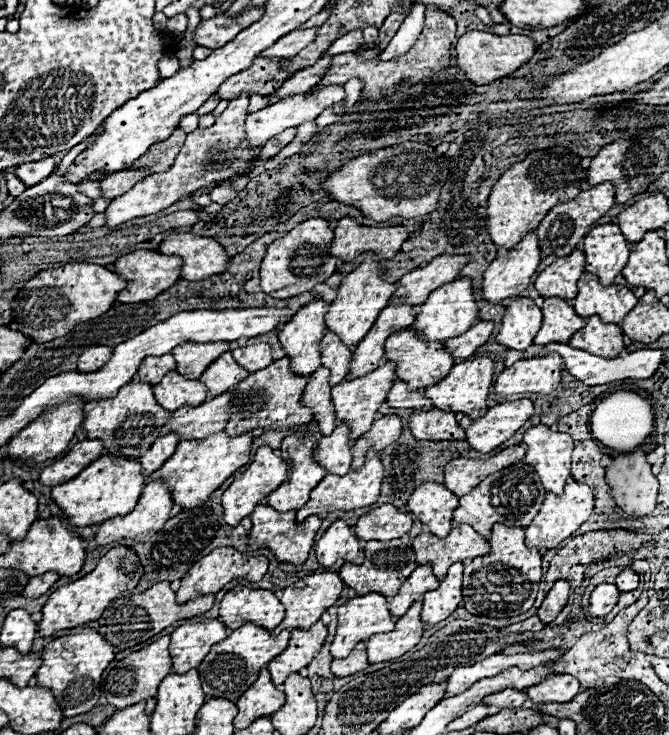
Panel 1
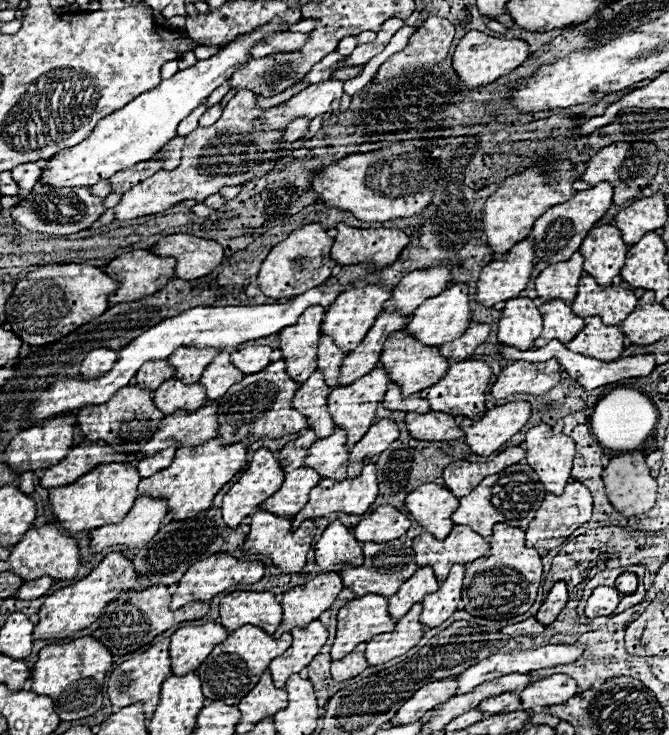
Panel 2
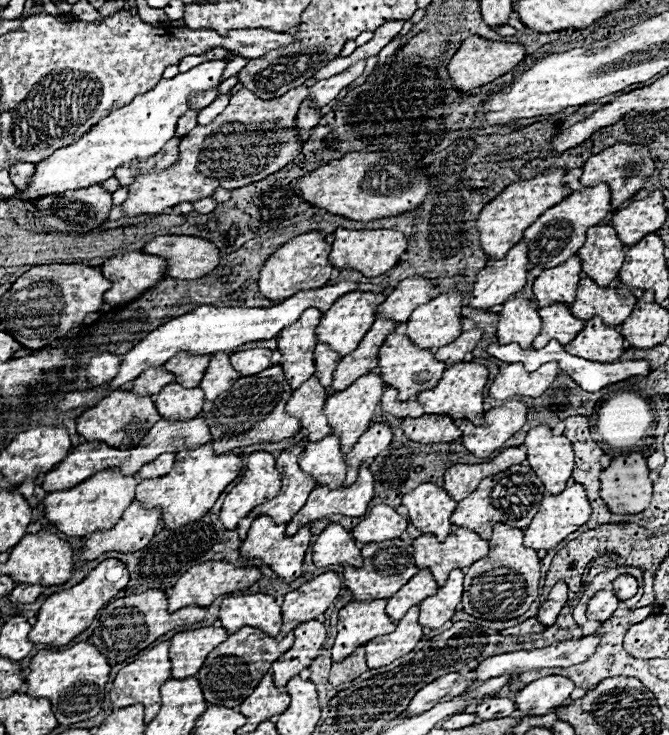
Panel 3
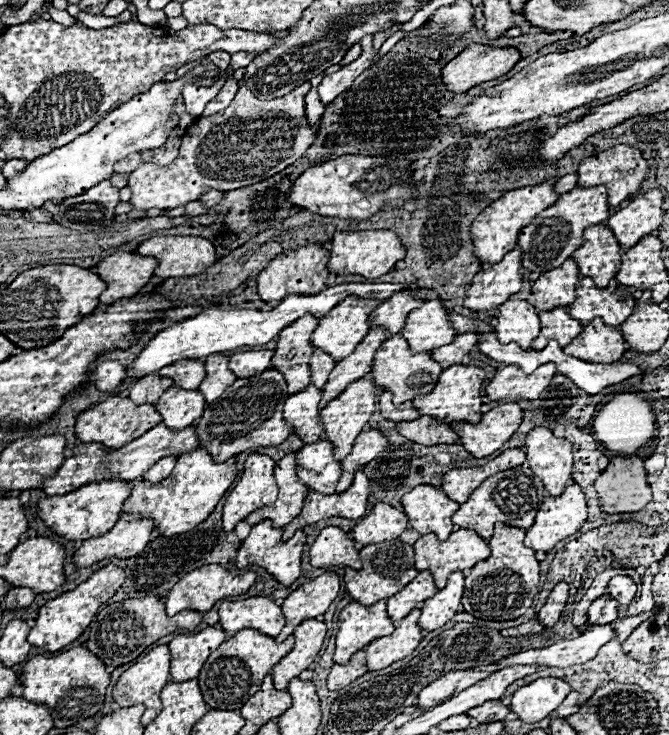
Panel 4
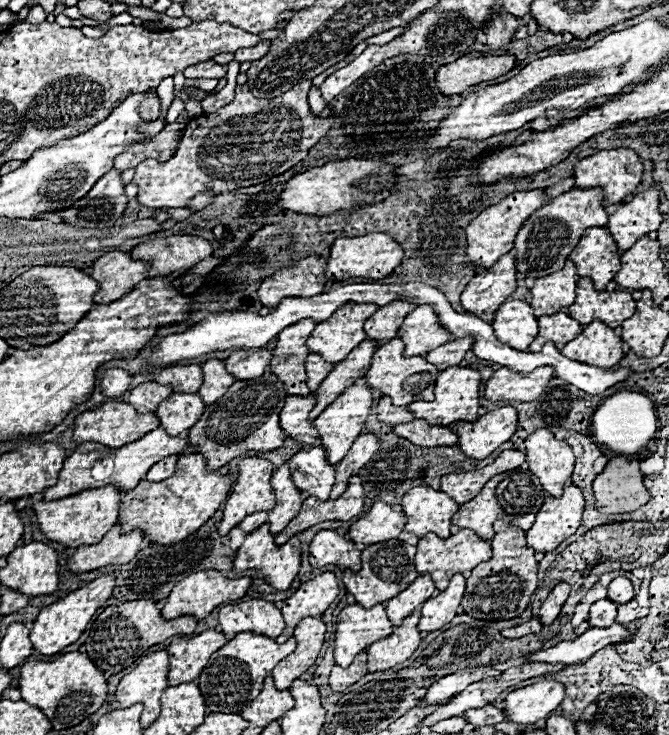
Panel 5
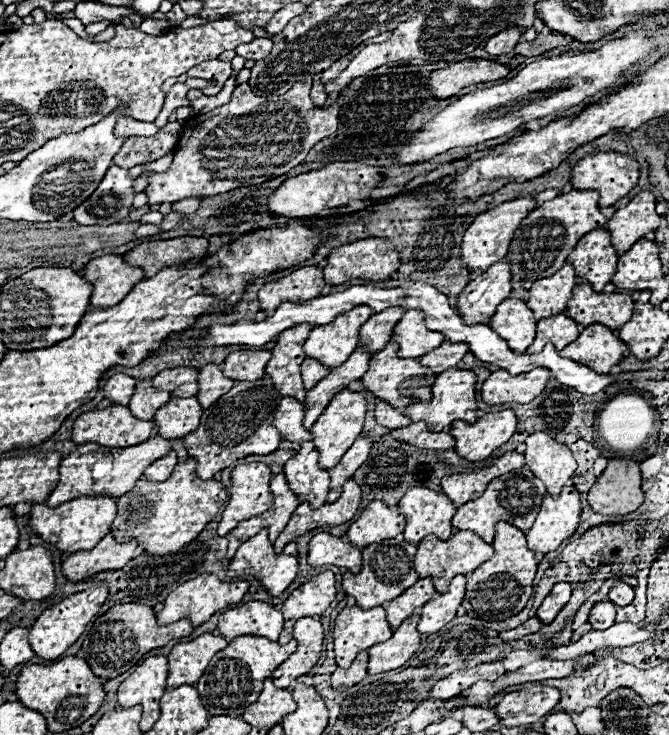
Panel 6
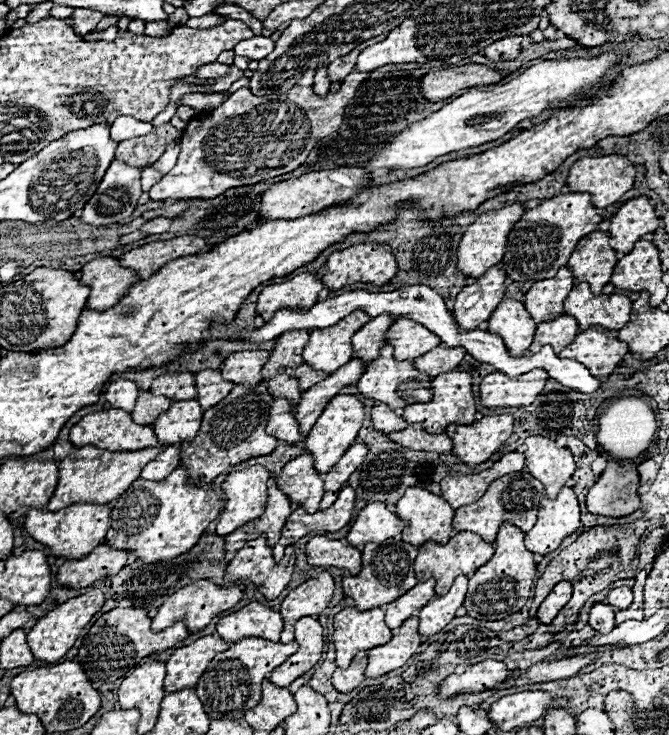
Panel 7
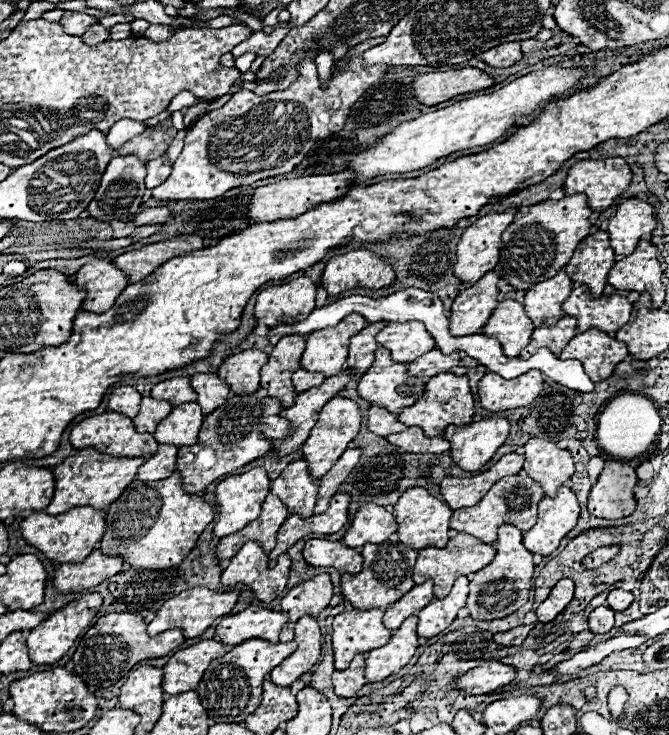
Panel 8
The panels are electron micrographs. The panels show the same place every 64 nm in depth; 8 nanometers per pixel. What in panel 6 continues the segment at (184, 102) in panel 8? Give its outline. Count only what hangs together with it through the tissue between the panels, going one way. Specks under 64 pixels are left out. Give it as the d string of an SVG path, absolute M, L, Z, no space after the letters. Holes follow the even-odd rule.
M228 78L224 88L216 96L200 96L200 98L192 100L190 106L196 112L210 112L210 108L218 108L218 106L226 104L226 100L230 100L230 96L232 96L232 90L234 90L234 78Z

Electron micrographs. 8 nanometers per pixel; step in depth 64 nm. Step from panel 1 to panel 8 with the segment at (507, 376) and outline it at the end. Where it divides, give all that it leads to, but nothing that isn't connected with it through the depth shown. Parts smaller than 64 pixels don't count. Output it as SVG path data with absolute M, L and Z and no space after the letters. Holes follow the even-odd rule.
M530 370L514 380L504 380L498 374L488 372L478 382L478 398L482 408L490 412L502 412L502 410L514 410L530 406L532 400L542 390L544 376L538 370Z

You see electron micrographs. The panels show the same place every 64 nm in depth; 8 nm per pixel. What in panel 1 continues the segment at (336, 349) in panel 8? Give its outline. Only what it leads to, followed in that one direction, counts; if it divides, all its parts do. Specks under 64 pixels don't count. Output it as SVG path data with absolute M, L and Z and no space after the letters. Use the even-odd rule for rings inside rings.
M366 256L366 260L360 264L360 268L356 268L342 280L342 284L338 288L338 296L330 304L330 310L326 314L328 332L338 334L342 344L346 344L348 348L354 348L366 336L366 332L370 332L370 328L374 326L374 320L378 318L378 312L382 312L382 308L386 308L390 296L394 294L394 288L396 288L396 284L388 284L384 280L380 264L376 260L372 260L372 256Z

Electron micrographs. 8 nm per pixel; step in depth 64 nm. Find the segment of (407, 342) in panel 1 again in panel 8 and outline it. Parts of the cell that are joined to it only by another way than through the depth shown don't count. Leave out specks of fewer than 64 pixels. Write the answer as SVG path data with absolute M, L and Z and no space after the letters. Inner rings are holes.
M386 348L374 352L374 362L358 382L358 394L372 406L386 408L396 414L398 410L412 406L424 390L424 382L408 376L406 364L390 360Z

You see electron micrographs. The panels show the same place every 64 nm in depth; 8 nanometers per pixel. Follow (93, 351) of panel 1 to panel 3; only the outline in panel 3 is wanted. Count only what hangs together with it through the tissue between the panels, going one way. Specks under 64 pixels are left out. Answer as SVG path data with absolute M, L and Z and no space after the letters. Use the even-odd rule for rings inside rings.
M98 354L94 358L90 358L88 366L84 368L86 378L94 384L94 386L104 386L108 380L112 380L118 374L118 368L122 364L122 356L114 356L114 354Z

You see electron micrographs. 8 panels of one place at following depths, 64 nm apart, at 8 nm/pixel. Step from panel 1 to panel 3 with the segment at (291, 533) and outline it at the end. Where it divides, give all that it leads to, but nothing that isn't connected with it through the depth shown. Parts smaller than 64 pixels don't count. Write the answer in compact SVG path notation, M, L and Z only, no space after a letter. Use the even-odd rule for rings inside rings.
M258 516L248 530L246 540L240 546L240 558L260 558L266 566L270 566L284 582L292 582L302 574L302 560L304 552L310 544L310 530L304 526L294 536L284 534L286 524L276 524L270 516Z

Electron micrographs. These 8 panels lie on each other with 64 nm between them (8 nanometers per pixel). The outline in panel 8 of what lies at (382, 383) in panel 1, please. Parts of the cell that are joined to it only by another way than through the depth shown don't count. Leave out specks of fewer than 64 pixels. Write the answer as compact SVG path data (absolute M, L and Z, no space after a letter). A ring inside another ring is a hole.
M332 398L318 416L316 426L312 428L308 440L302 446L302 458L308 462L308 472L314 480L322 478L332 466L334 460L338 460L338 456L342 456L342 452L348 448L348 444L354 440L354 436L358 434L362 424L362 414L356 402L352 402L350 398Z

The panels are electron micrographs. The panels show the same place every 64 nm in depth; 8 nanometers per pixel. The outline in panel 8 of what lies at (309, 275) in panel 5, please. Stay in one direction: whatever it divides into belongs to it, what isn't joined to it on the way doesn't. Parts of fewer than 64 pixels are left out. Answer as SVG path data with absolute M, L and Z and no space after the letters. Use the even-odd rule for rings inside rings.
M298 278L284 286L272 286L262 290L256 300L256 320L274 328L282 322L306 320L314 310L318 286L310 278Z

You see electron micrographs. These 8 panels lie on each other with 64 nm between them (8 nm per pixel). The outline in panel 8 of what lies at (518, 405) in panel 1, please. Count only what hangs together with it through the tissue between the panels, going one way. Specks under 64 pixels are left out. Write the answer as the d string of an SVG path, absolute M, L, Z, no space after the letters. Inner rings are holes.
M484 418L468 426L448 426L442 436L450 442L450 458L466 472L480 470L504 444L510 432L506 418Z

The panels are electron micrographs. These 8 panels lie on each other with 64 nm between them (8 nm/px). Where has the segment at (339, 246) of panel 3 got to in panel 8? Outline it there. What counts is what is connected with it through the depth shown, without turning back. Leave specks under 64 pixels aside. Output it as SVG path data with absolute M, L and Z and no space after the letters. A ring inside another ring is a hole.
M352 250L332 258L322 272L322 288L330 298L350 288L380 290L394 282L394 270L370 250Z

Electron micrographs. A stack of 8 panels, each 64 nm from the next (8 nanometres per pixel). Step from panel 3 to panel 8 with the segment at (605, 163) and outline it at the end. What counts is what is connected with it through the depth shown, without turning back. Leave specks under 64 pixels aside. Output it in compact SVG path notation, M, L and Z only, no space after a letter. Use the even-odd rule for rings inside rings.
M622 158L586 160L574 164L568 170L564 192L584 192L588 196L588 206L594 212L602 212L630 186L630 180L630 166Z

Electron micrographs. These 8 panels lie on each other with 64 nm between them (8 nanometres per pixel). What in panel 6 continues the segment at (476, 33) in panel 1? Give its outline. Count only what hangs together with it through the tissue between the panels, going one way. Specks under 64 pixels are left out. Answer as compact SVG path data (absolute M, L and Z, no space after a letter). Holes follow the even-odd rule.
M464 60L452 64L450 68L434 70L428 82L434 98L450 98L466 86L500 80L508 72L510 72L508 66L498 64L494 60Z

